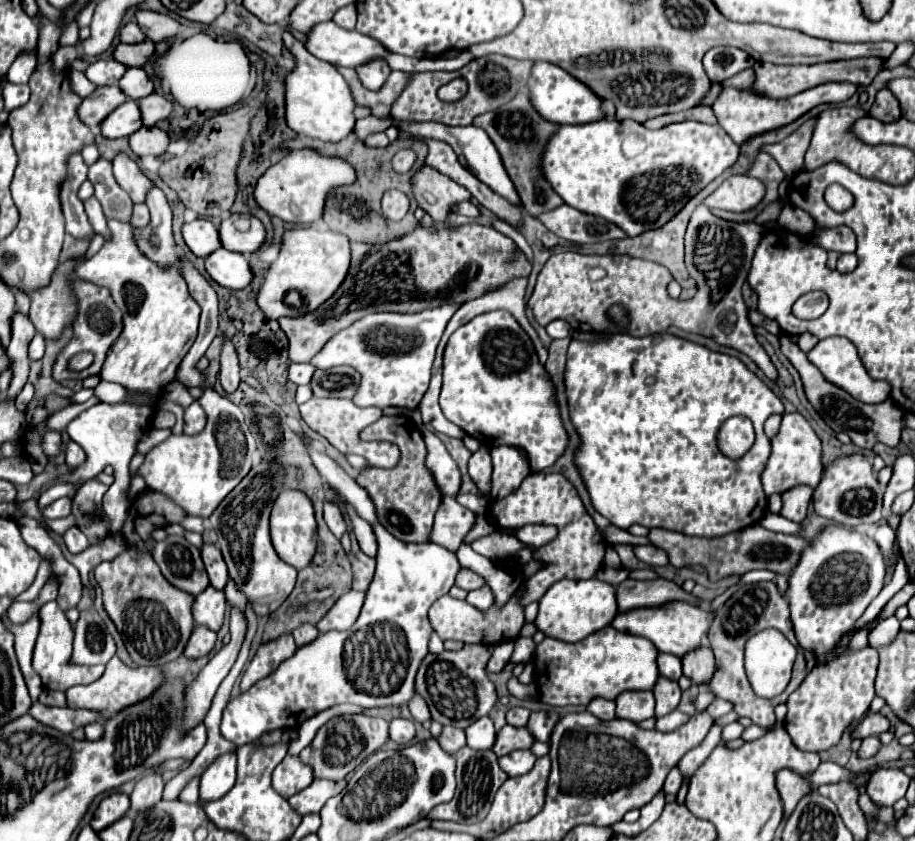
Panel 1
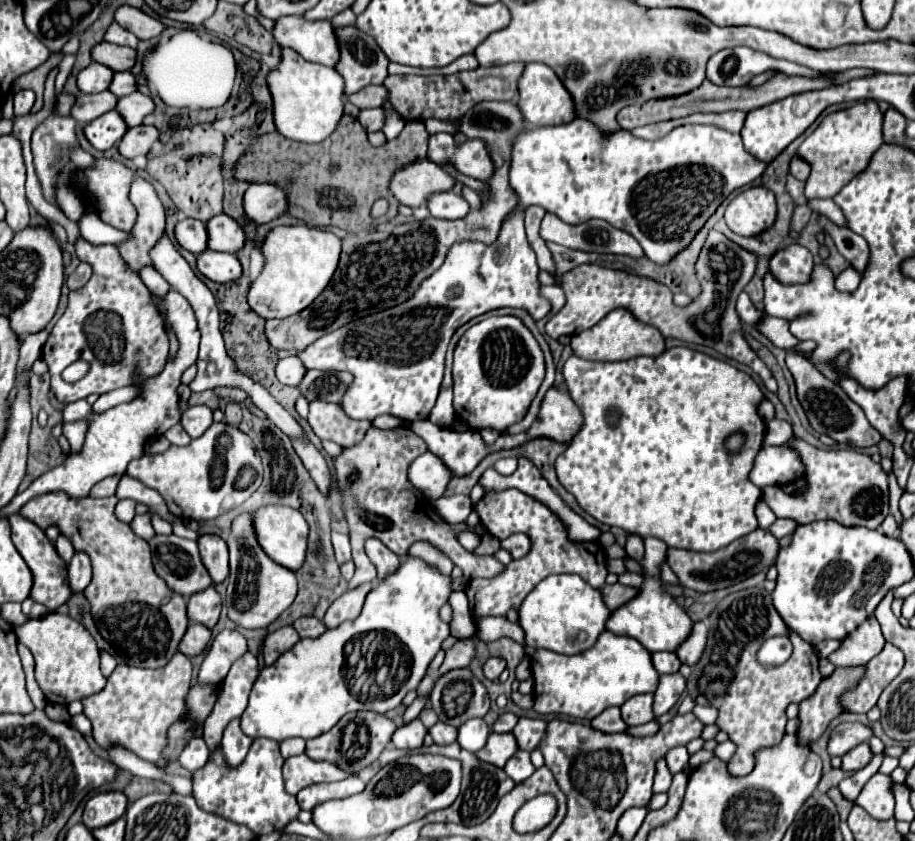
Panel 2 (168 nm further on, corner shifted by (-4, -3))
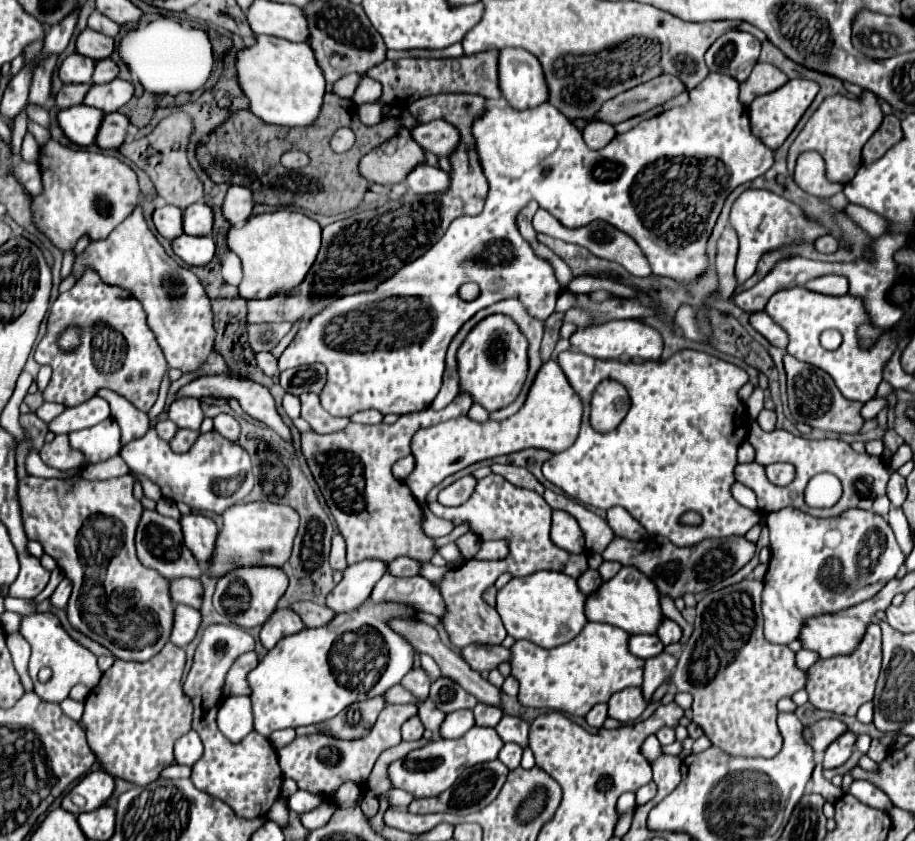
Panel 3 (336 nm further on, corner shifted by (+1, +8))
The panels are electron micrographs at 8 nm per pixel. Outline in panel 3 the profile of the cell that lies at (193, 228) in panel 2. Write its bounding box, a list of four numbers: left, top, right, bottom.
[152,205,182,241]

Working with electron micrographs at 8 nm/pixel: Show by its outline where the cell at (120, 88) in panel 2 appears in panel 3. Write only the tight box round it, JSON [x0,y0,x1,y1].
[92,59,118,83]

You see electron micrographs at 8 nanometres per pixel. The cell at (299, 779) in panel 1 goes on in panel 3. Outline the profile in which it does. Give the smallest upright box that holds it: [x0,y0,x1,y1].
[278,705,416,803]

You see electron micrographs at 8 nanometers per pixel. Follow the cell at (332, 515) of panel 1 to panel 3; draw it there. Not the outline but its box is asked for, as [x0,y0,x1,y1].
[330,535,348,571]

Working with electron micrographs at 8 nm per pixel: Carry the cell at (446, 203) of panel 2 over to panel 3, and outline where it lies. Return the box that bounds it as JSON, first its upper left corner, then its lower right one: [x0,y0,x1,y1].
[406,165,448,193]

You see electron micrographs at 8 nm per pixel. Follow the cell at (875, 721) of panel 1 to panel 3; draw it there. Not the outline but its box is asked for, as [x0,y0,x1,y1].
[802,719,846,753]

